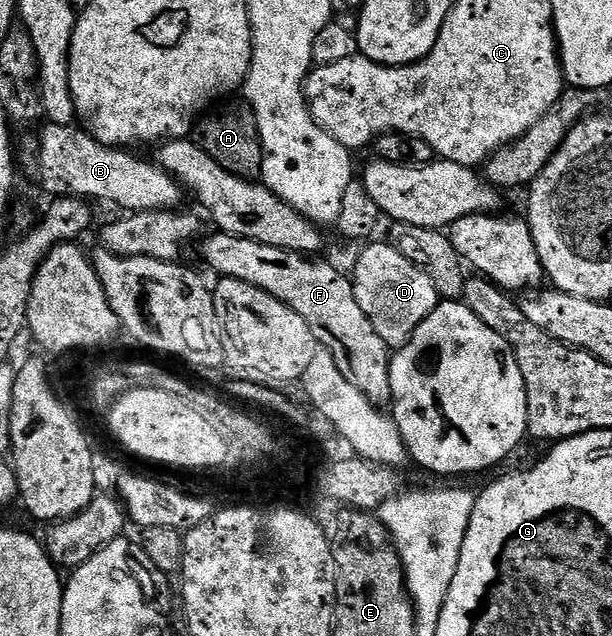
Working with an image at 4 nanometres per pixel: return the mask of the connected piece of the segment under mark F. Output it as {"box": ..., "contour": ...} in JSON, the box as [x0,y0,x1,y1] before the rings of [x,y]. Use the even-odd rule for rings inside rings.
{"box":[201,234,392,409],"contour":[[[213,234],[206,240],[203,238],[201,243],[203,242],[202,255],[206,258],[207,265],[215,271],[215,276],[244,281],[276,297],[284,305],[300,313],[300,317],[304,317],[304,321],[308,321],[308,325],[314,330],[314,337],[319,344],[334,355],[340,373],[344,373],[344,377],[348,377],[348,381],[352,381],[352,385],[356,385],[356,389],[360,389],[360,393],[364,393],[377,407],[386,409],[391,406],[390,361],[392,351],[386,346],[384,337],[376,333],[372,321],[368,321],[368,316],[364,314],[364,309],[360,309],[360,301],[356,301],[354,285],[349,274],[341,275],[332,264],[325,263],[322,257],[301,255],[295,251],[276,249],[272,245],[260,245],[260,241],[248,241],[244,237],[235,235]]]}

